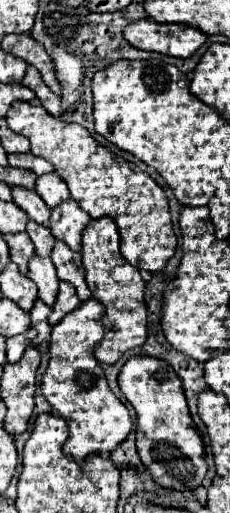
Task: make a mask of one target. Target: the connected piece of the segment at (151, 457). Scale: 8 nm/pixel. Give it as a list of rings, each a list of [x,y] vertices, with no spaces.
[[[130,357],[118,375],[118,385],[136,409],[136,447],[152,479],[174,491],[194,491],[202,483],[208,465],[204,443],[192,423],[184,389],[174,369],[156,357]]]

